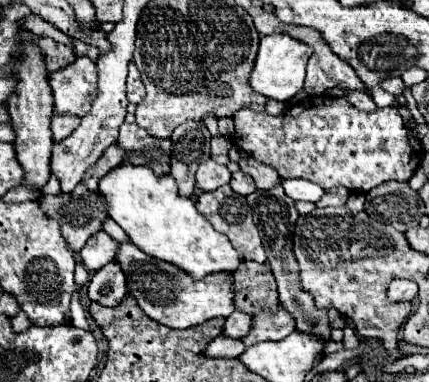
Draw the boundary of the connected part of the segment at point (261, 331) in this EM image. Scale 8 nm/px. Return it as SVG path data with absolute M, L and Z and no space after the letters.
M279 303L277 311L257 311L253 315L253 325L247 336L241 340L246 347L261 341L279 341L296 330L291 313Z

